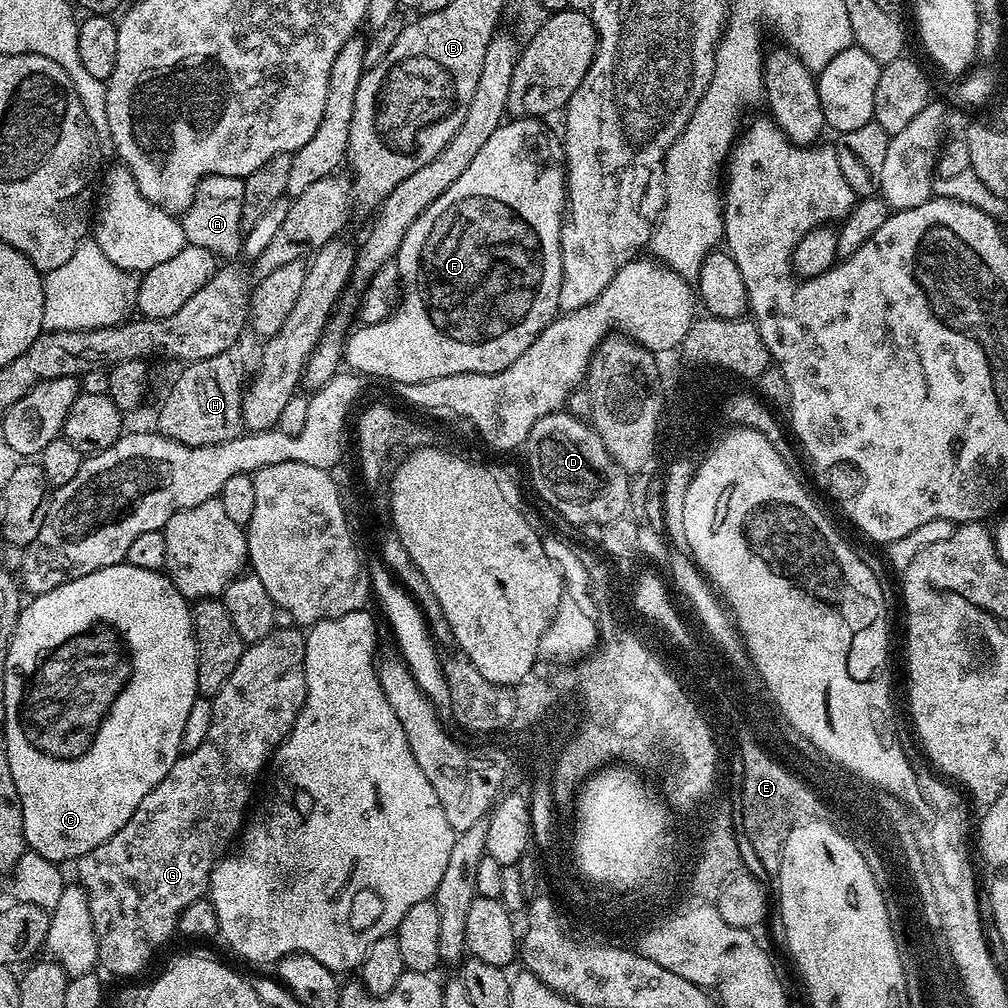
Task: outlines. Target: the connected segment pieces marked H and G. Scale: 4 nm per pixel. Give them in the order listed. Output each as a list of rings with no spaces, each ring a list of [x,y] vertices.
[[[228,354],[202,358],[181,367],[184,369],[180,377],[173,382],[168,397],[160,404],[158,431],[161,436],[169,436],[174,442],[182,442],[186,446],[210,446],[230,442],[235,436],[241,435],[242,387],[240,372],[232,358]]]
[[[277,626],[273,628],[270,634],[266,634],[266,638],[262,638],[258,642],[245,647],[242,658],[238,658],[238,666],[234,666],[234,674],[230,674],[230,678],[226,678],[226,683],[222,685],[222,690],[218,690],[218,694],[211,697],[210,734],[206,734],[202,746],[198,746],[198,750],[193,752],[184,752],[177,758],[174,766],[170,766],[170,774],[166,774],[166,778],[162,778],[162,782],[158,782],[158,786],[154,786],[154,790],[150,790],[150,794],[146,794],[146,798],[142,798],[138,810],[134,810],[134,814],[130,818],[130,822],[126,822],[126,826],[122,826],[122,830],[118,830],[118,834],[114,834],[114,838],[102,842],[102,846],[94,846],[94,850],[90,850],[75,861],[74,868],[76,868],[77,874],[80,875],[80,880],[78,880],[79,887],[83,888],[88,895],[90,918],[94,922],[94,934],[100,951],[99,963],[102,968],[104,964],[106,971],[113,972],[116,976],[136,976],[151,962],[152,955],[171,936],[175,937],[177,935],[176,923],[180,920],[182,910],[186,910],[186,906],[190,906],[195,900],[205,899],[208,891],[208,880],[212,876],[212,871],[216,869],[217,860],[221,859],[222,853],[229,847],[227,844],[232,839],[235,841],[238,833],[245,827],[246,819],[244,820],[244,815],[247,814],[248,803],[252,800],[252,787],[255,786],[256,779],[260,776],[260,771],[263,768],[265,771],[269,767],[270,761],[275,756],[276,749],[279,748],[280,743],[290,734],[290,730],[306,702],[305,633],[299,627],[291,627]]]

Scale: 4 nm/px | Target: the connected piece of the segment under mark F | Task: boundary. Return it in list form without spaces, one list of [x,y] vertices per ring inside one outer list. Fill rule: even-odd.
[[[512,118],[500,125],[486,146],[478,150],[474,162],[466,166],[466,171],[458,177],[458,182],[446,190],[428,209],[421,214],[406,230],[406,238],[402,238],[402,246],[396,251],[394,262],[400,271],[402,299],[392,315],[377,324],[364,324],[353,331],[344,342],[343,363],[351,371],[365,377],[377,376],[380,380],[393,380],[396,386],[410,382],[426,382],[430,378],[446,378],[450,374],[494,374],[498,370],[506,370],[514,358],[546,330],[550,321],[555,320],[560,312],[558,290],[562,286],[562,250],[560,235],[566,215],[566,165],[564,163],[564,146],[559,135],[556,136],[547,128],[540,118]]]

